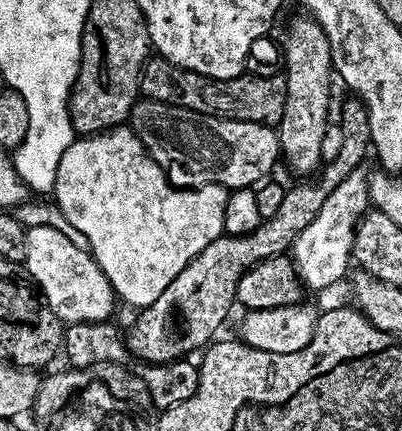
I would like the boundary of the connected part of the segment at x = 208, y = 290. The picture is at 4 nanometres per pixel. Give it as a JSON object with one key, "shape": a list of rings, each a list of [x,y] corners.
{"shape":[[[352,100],[345,101],[341,105],[339,124],[343,131],[343,147],[339,151],[339,155],[335,155],[335,159],[324,162],[323,168],[316,175],[310,176],[308,179],[298,180],[301,181],[298,185],[291,186],[282,195],[277,210],[270,217],[268,214],[254,232],[245,234],[225,233],[216,237],[167,285],[163,294],[159,295],[159,299],[144,306],[138,312],[140,313],[139,317],[132,323],[131,329],[129,331],[127,329],[125,333],[126,345],[136,360],[149,361],[153,364],[178,361],[190,356],[189,353],[195,349],[199,351],[210,344],[217,335],[215,333],[228,317],[231,307],[234,308],[237,285],[242,275],[251,266],[262,262],[263,259],[286,254],[292,248],[294,239],[306,229],[307,223],[311,223],[315,219],[316,213],[326,202],[327,195],[331,195],[331,191],[335,191],[335,187],[339,187],[339,183],[343,183],[343,179],[347,179],[347,175],[356,173],[362,168],[361,160],[365,157],[365,148],[368,150],[371,145],[369,140],[369,113],[365,109],[364,101]]]}

